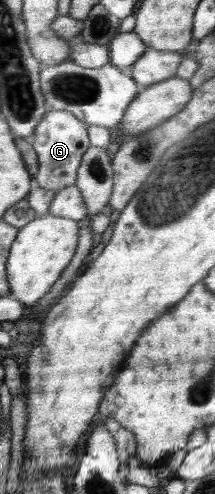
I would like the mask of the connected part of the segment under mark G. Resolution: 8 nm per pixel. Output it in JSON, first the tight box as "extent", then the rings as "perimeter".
{"extent":[30,110,90,192],"perimeter":[[[65,110],[48,111],[30,136],[30,143],[37,152],[39,167],[35,172],[37,187],[58,192],[76,182],[78,166],[83,162],[82,154],[88,150],[90,129],[75,114]]]}

